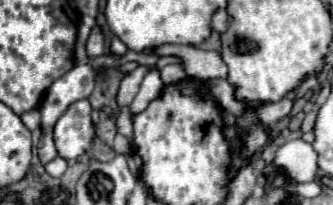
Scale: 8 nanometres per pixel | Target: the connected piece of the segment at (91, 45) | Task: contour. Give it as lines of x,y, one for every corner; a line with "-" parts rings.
93,26
91,34
89,34
89,40
87,40
87,54
89,54
91,58
105,54
105,36
103,36
103,30
101,30
99,26

